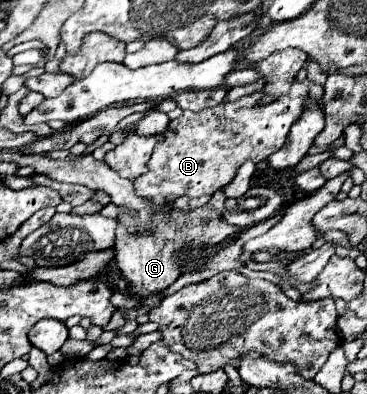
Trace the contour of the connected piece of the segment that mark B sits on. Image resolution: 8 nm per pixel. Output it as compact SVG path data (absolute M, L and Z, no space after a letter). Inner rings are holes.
M309 79L295 81L287 95L281 95L269 105L245 105L245 97L241 97L199 113L183 111L181 117L169 121L163 143L153 151L149 171L135 183L137 193L159 205L163 201L175 201L181 195L201 197L223 189L247 159L259 163L283 147L291 125L303 113L309 85Z

